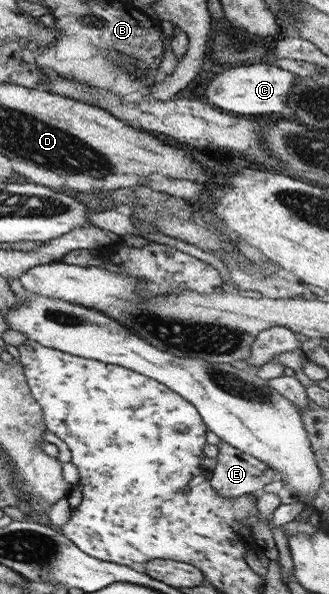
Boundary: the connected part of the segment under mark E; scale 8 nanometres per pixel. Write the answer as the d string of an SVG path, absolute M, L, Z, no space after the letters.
M222 440L216 447L215 467L208 481L223 500L237 504L244 495L260 493L265 484L275 480L275 472L266 462Z

